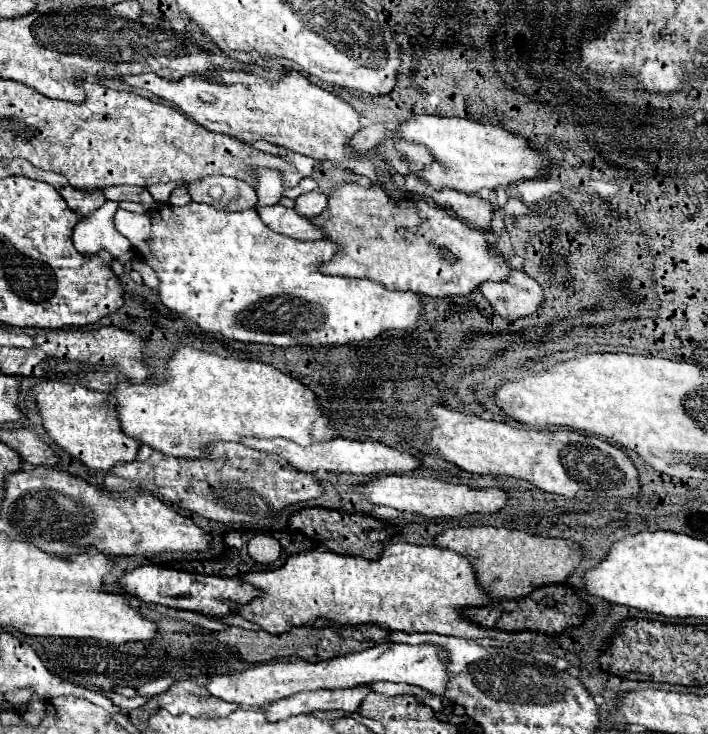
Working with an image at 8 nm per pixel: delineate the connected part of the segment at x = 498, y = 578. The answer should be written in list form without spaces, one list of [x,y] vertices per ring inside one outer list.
[[[468,526],[452,528],[434,538],[440,548],[458,548],[476,570],[476,584],[492,598],[520,598],[528,596],[536,586],[564,582],[580,564],[580,546],[564,538],[544,538],[522,530],[494,528],[494,526]]]

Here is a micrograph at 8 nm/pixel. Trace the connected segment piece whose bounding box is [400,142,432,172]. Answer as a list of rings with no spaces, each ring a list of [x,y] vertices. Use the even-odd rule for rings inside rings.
[[[400,142],[400,152],[408,156],[408,162],[412,164],[412,172],[432,164],[432,154],[428,154],[428,150],[424,150],[424,146],[412,146],[408,142]]]

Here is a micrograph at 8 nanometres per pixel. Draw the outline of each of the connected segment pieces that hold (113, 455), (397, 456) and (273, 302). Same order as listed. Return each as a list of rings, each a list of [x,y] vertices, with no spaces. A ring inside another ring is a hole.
[[[44,380],[32,386],[28,394],[34,398],[42,426],[52,442],[90,470],[108,470],[116,462],[130,462],[136,458],[140,442],[124,436],[114,412],[114,400],[108,394],[54,380]],[[104,400],[108,400],[110,406],[104,406]]]
[[[244,438],[240,444],[246,448],[262,450],[266,454],[278,454],[282,460],[286,460],[292,468],[302,470],[302,472],[316,472],[316,470],[328,470],[328,472],[352,472],[352,474],[400,474],[400,472],[410,472],[418,468],[418,460],[412,454],[398,452],[390,446],[384,446],[380,442],[356,442],[348,438],[334,438],[328,442],[318,442],[310,446],[300,446],[296,442],[284,440],[284,438]]]
[[[190,202],[186,206],[164,206],[158,210],[150,210],[144,214],[128,212],[128,210],[118,210],[116,212],[116,230],[126,236],[132,244],[132,248],[138,252],[140,260],[146,262],[156,274],[158,274],[158,296],[160,302],[170,308],[172,312],[186,316],[190,322],[196,322],[204,332],[214,332],[222,334],[224,338],[230,340],[240,340],[240,342],[260,342],[260,344],[272,344],[278,348],[290,348],[298,344],[306,346],[342,346],[350,342],[360,342],[360,340],[372,340],[378,334],[386,330],[410,330],[416,326],[418,316],[420,316],[420,298],[418,294],[412,292],[400,292],[400,290],[388,290],[380,286],[380,282],[372,282],[368,278],[346,278],[346,276],[328,276],[318,270],[322,258],[330,258],[336,252],[336,246],[328,240],[314,240],[314,242],[302,242],[294,240],[290,236],[278,234],[272,228],[268,228],[256,210],[242,210],[242,212],[226,212],[226,210],[216,210],[208,204],[196,204]]]

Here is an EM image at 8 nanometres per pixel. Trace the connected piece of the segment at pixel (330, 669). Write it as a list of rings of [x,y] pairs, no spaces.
[[[384,642],[376,644],[374,648],[354,652],[354,654],[344,654],[336,656],[324,662],[306,662],[306,660],[296,660],[292,662],[268,662],[268,664],[256,664],[244,672],[236,674],[222,674],[222,676],[212,676],[206,682],[206,690],[226,702],[234,702],[240,708],[246,710],[258,710],[260,706],[298,694],[302,690],[320,690],[320,688],[352,688],[358,684],[370,684],[370,682],[406,682],[420,686],[428,690],[434,696],[440,696],[444,702],[445,714],[451,714],[454,710],[452,700],[444,698],[446,694],[446,684],[448,684],[448,660],[446,652],[442,646],[436,646],[432,642],[424,644],[394,644],[394,642]]]

